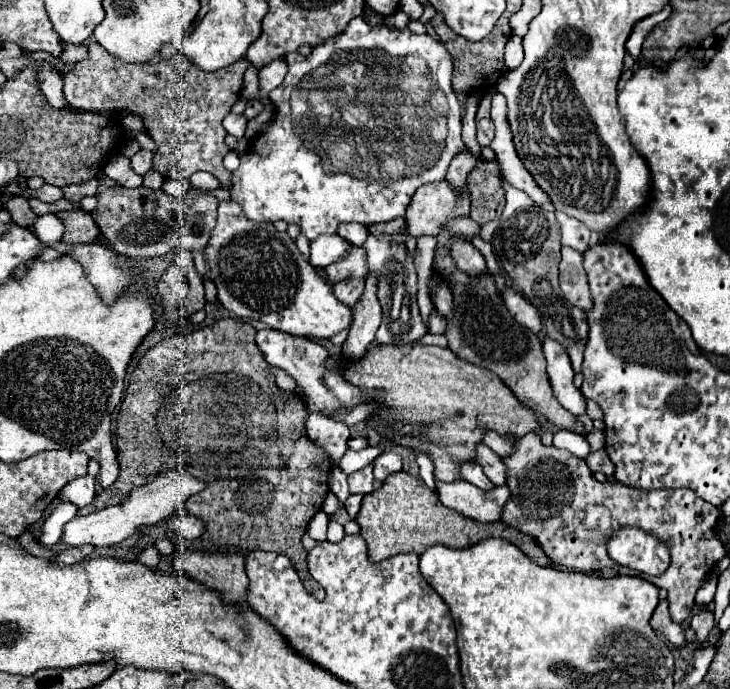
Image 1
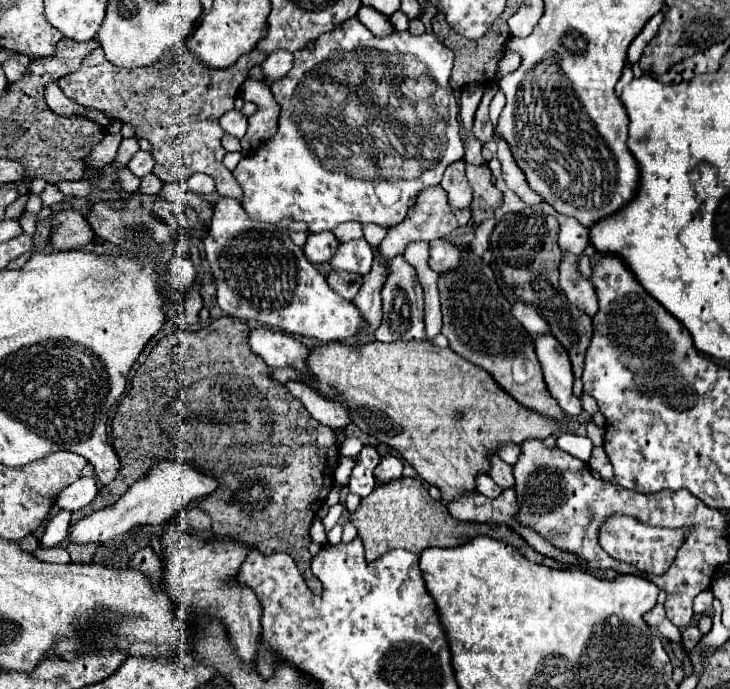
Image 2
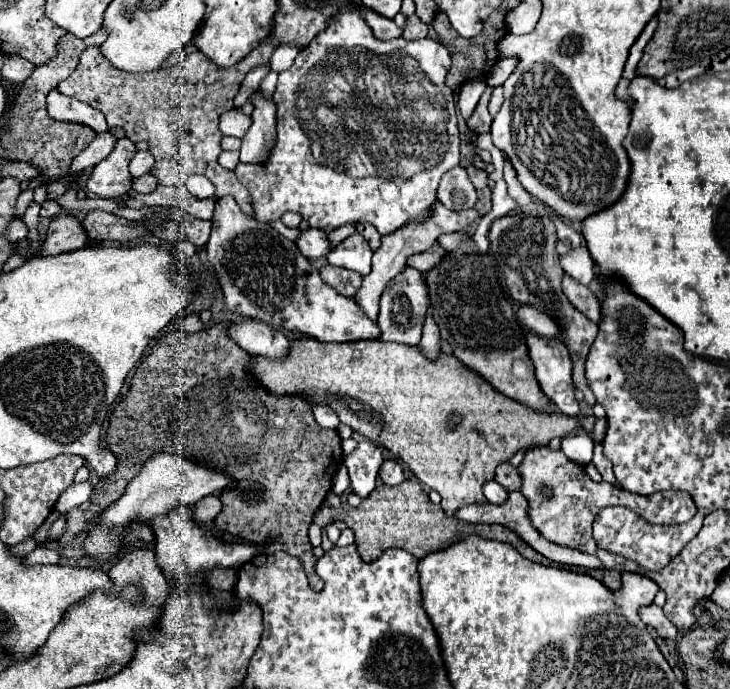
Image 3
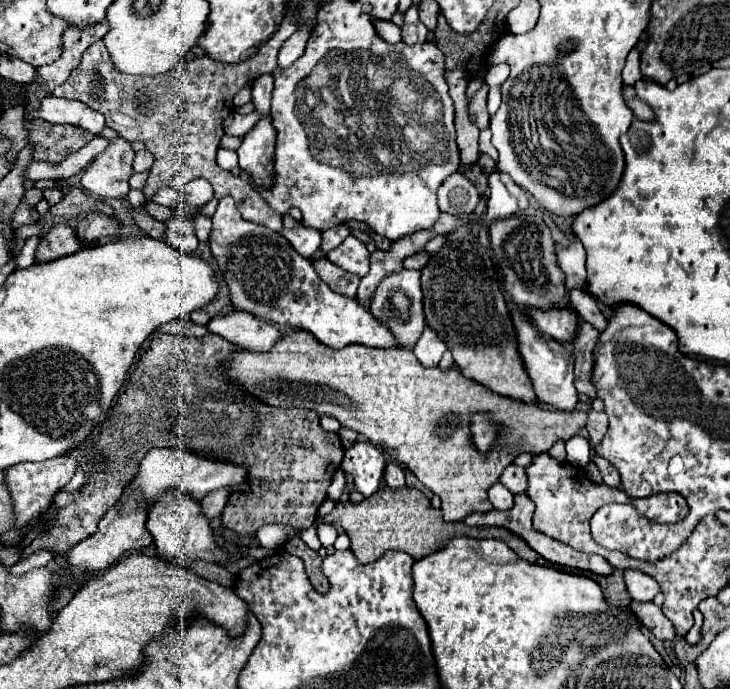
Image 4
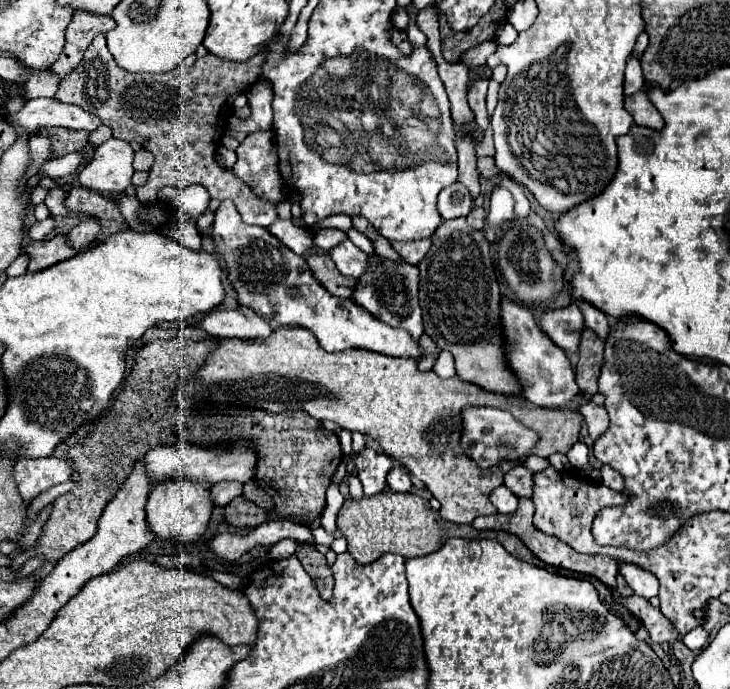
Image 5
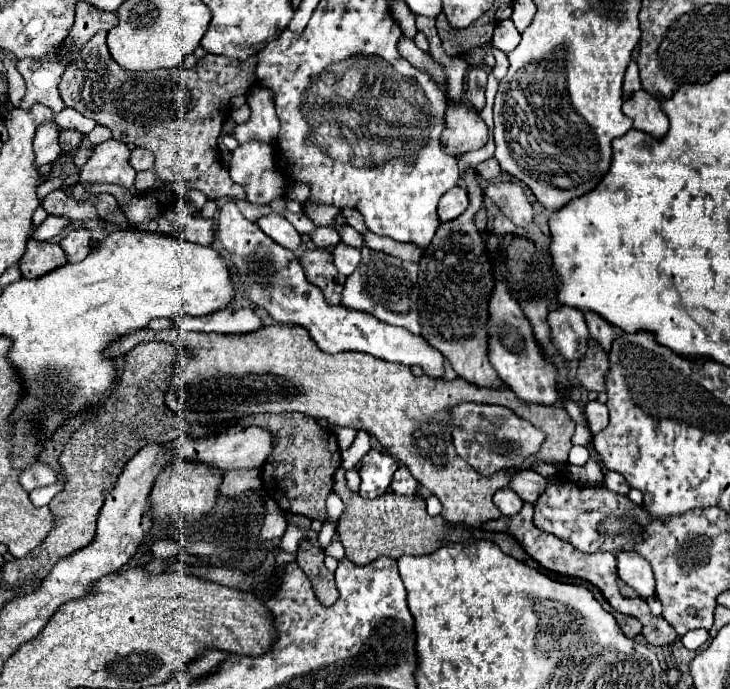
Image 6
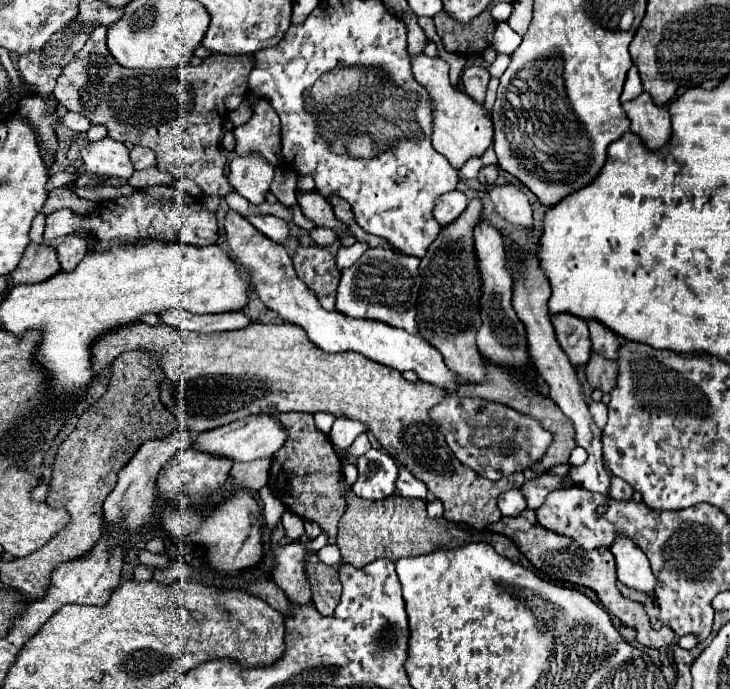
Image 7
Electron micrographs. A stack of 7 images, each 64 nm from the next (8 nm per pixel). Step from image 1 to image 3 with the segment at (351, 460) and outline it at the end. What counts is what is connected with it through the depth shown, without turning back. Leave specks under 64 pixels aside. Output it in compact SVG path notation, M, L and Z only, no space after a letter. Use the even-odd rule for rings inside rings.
M340 466L338 468L338 472L336 472L336 476L334 476L334 480L332 480L332 494L336 494L336 496L342 496L344 492L346 492L346 488L350 486L350 480L348 480L348 474L346 474L346 468L344 466Z

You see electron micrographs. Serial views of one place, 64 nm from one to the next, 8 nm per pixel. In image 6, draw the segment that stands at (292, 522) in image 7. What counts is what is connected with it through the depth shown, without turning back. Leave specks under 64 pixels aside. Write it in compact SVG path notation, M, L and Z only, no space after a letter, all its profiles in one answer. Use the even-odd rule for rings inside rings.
M288 522L287 530L281 538L280 550L296 553L299 543L308 535L308 531L301 530L296 525Z

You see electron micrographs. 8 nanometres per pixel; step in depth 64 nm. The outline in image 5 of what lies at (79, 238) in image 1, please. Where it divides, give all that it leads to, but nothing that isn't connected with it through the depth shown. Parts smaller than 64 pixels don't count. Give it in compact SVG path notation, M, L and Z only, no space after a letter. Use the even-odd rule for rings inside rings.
M56 234L54 238L42 240L42 242L28 242L28 246L24 248L24 252L28 254L30 262L28 262L28 270L26 272L38 272L44 268L50 268L58 262L64 262L72 256L76 256L74 250L70 250L68 242L64 236Z

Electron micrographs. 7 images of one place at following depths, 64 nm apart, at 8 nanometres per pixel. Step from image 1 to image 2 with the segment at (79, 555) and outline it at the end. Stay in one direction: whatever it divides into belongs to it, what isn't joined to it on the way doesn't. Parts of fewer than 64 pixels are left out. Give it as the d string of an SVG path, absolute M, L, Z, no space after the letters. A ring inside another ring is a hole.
M40 546L38 550L32 552L32 556L36 560L42 560L42 562L54 562L54 564L68 564L70 562L70 556L64 548L44 548Z

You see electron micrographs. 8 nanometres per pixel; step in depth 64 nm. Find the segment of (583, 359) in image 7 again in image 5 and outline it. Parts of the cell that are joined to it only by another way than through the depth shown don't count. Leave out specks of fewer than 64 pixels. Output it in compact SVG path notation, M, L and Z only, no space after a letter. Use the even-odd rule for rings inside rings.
M570 304L562 310L548 310L540 318L540 328L562 350L576 352L584 332L584 318L580 308L576 304Z

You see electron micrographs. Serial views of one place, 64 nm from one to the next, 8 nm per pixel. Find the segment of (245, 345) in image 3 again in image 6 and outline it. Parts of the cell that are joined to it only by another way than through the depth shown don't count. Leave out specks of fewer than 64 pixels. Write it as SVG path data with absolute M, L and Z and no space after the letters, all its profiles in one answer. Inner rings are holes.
M232 308L206 314L206 316L198 316L198 318L188 316L188 314L178 314L178 318L174 318L174 324L182 330L218 332L218 334L248 334L262 326L254 310L234 310L232 312Z

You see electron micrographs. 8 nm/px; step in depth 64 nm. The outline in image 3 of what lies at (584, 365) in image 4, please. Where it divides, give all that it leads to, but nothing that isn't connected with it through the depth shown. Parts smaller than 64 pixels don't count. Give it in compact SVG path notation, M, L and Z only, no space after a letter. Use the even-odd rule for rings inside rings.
M530 212L504 216L492 224L488 238L490 238L490 252L496 252L494 258L506 276L506 286L508 286L510 296L520 304L540 308L542 312L550 314L552 318L556 318L560 322L562 340L574 360L574 386L584 394L584 400L590 406L594 406L596 398L594 398L592 390L588 388L588 382L584 376L584 362L586 362L590 346L598 334L598 326L594 322L590 322L582 312L578 312L566 300L566 296L562 292L564 270L560 268L560 262L558 262L556 228L554 228L552 220L548 216L530 214Z

